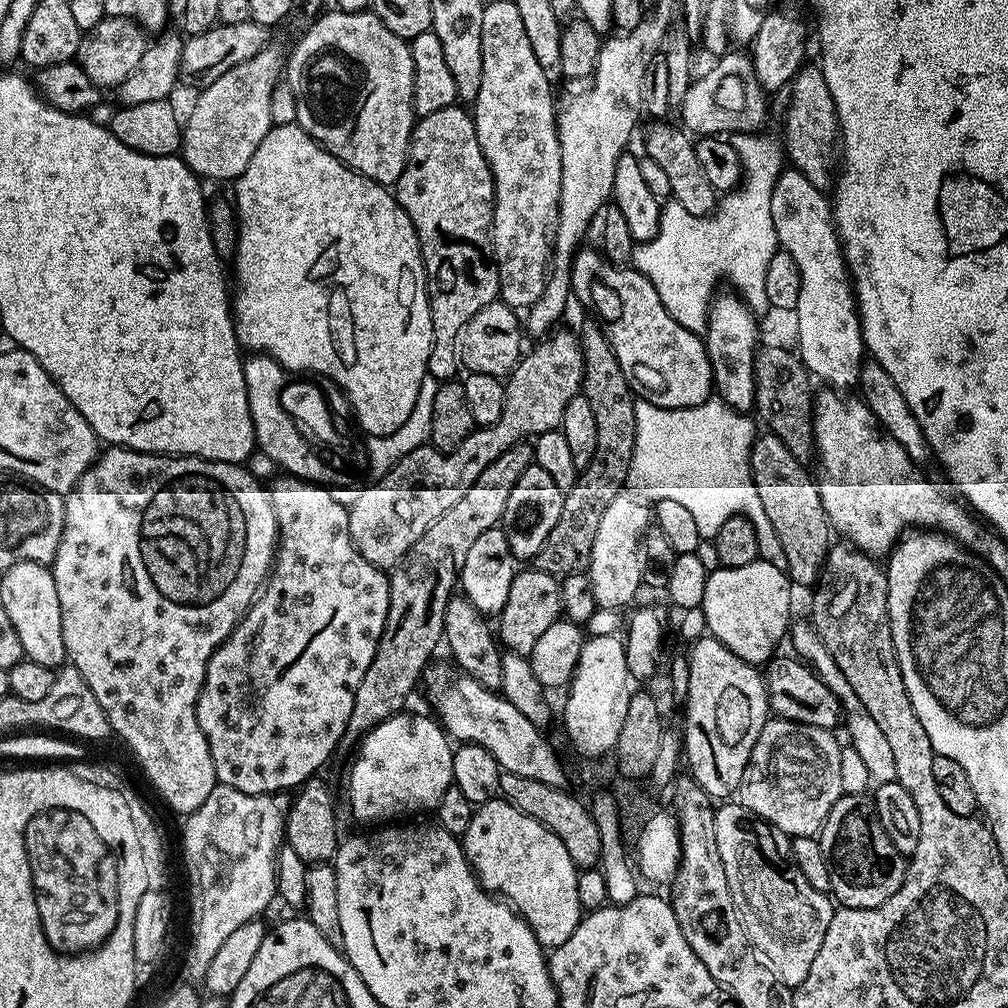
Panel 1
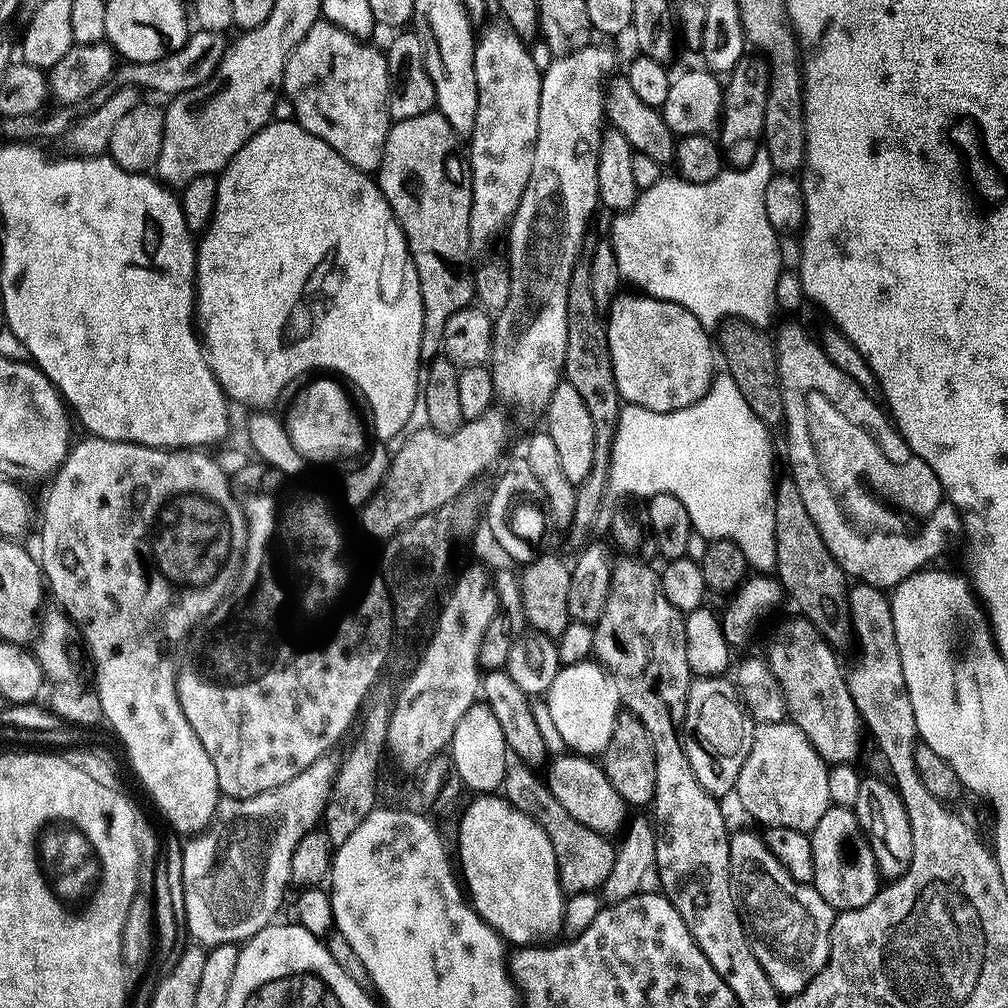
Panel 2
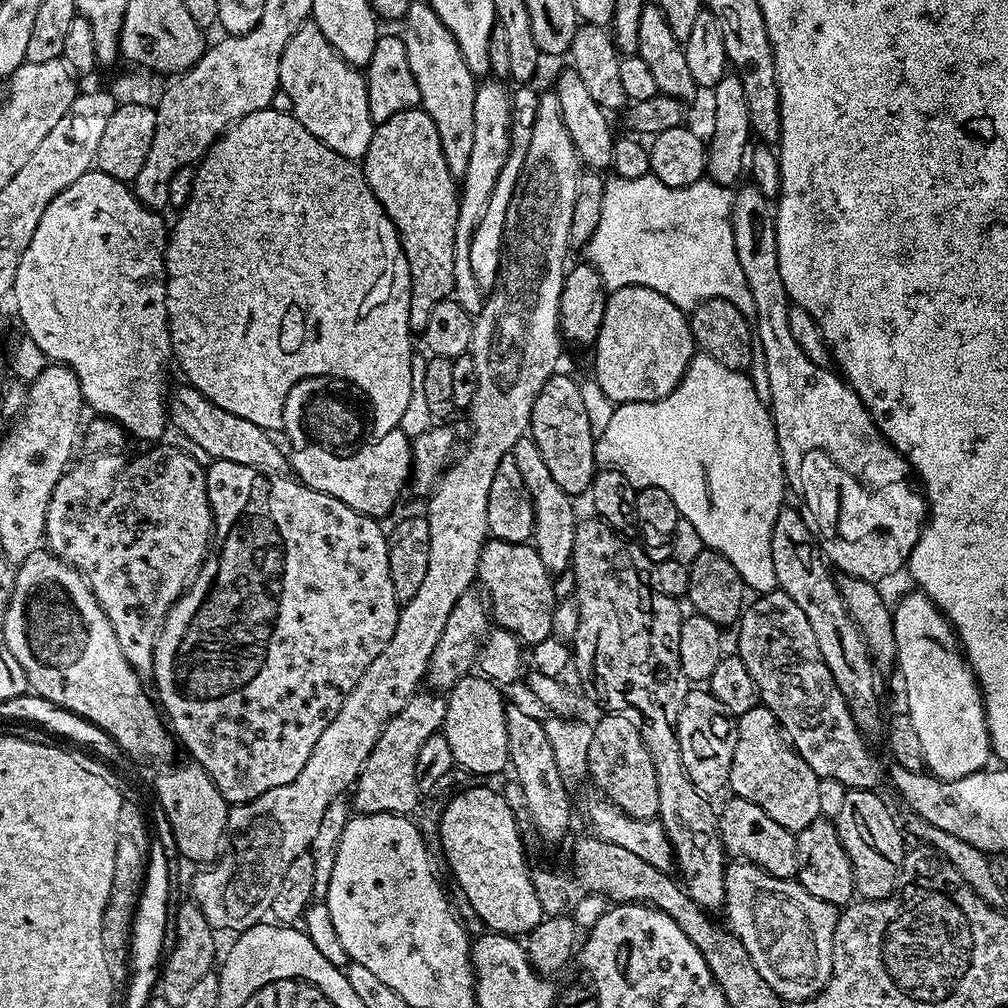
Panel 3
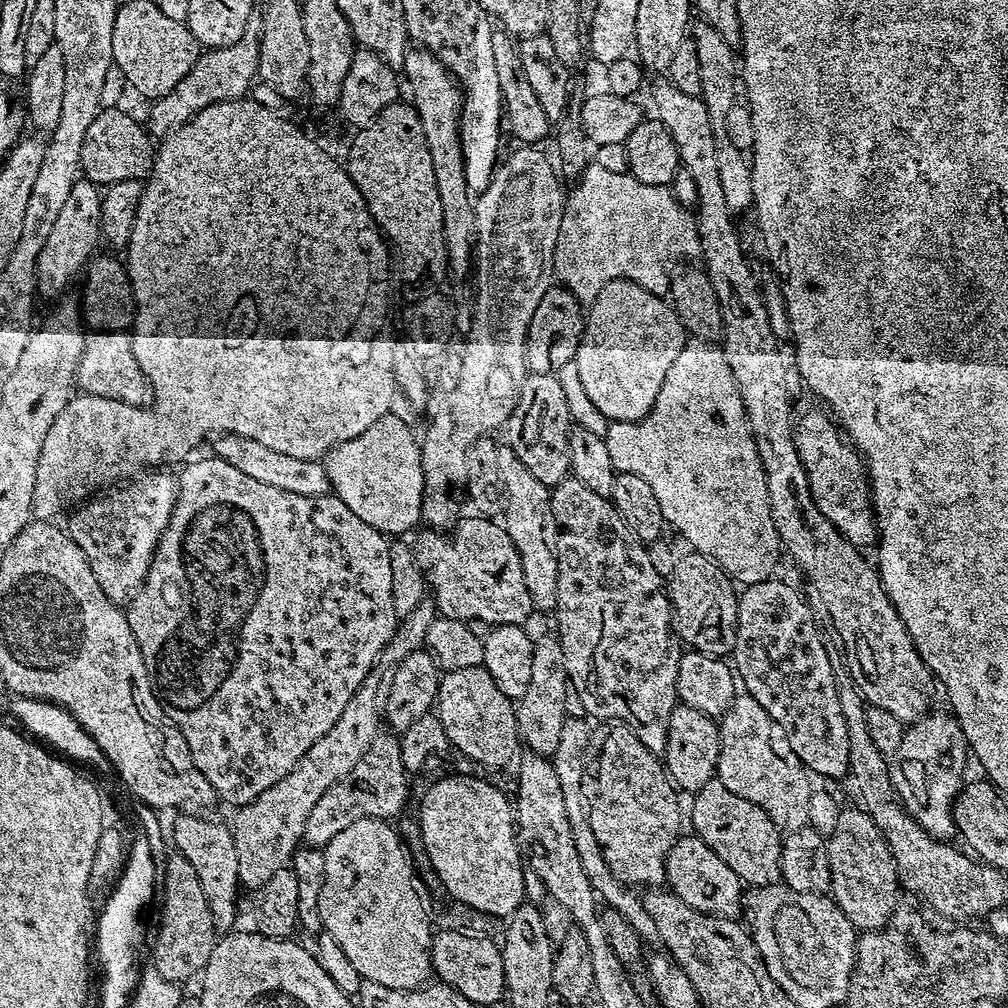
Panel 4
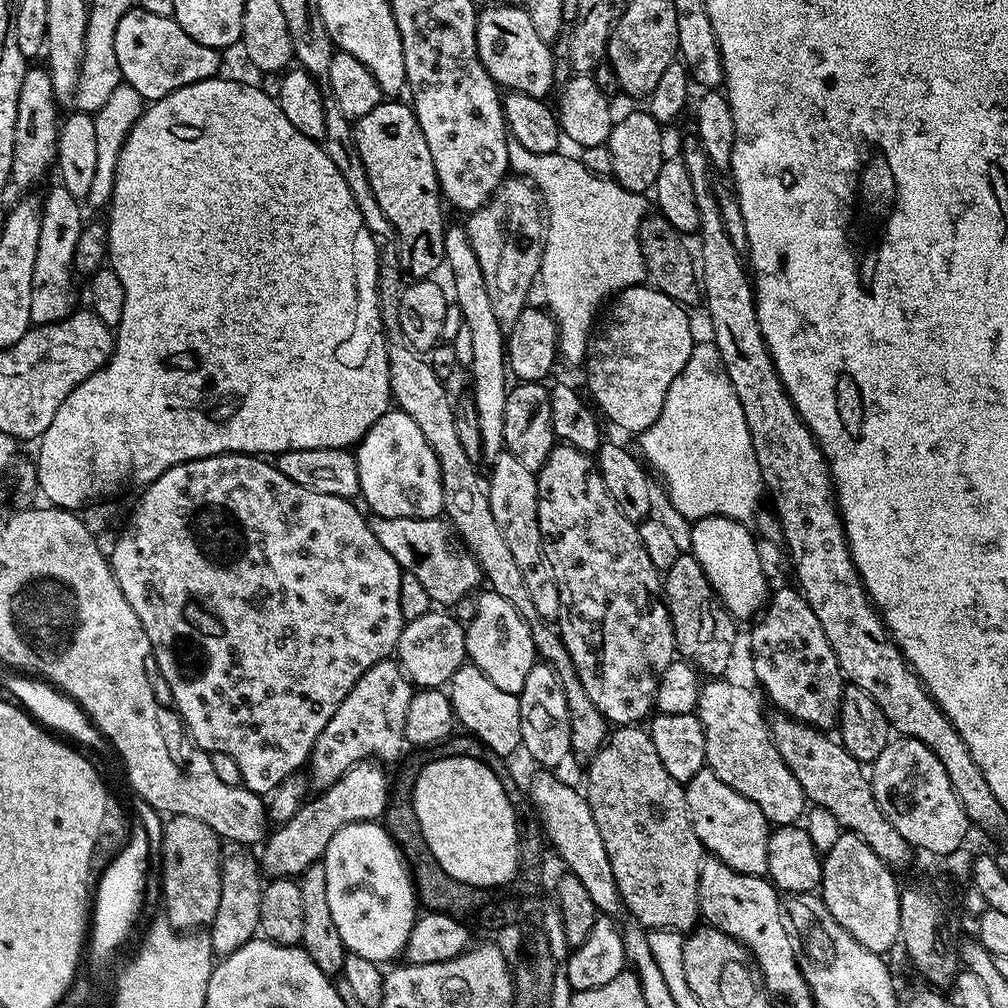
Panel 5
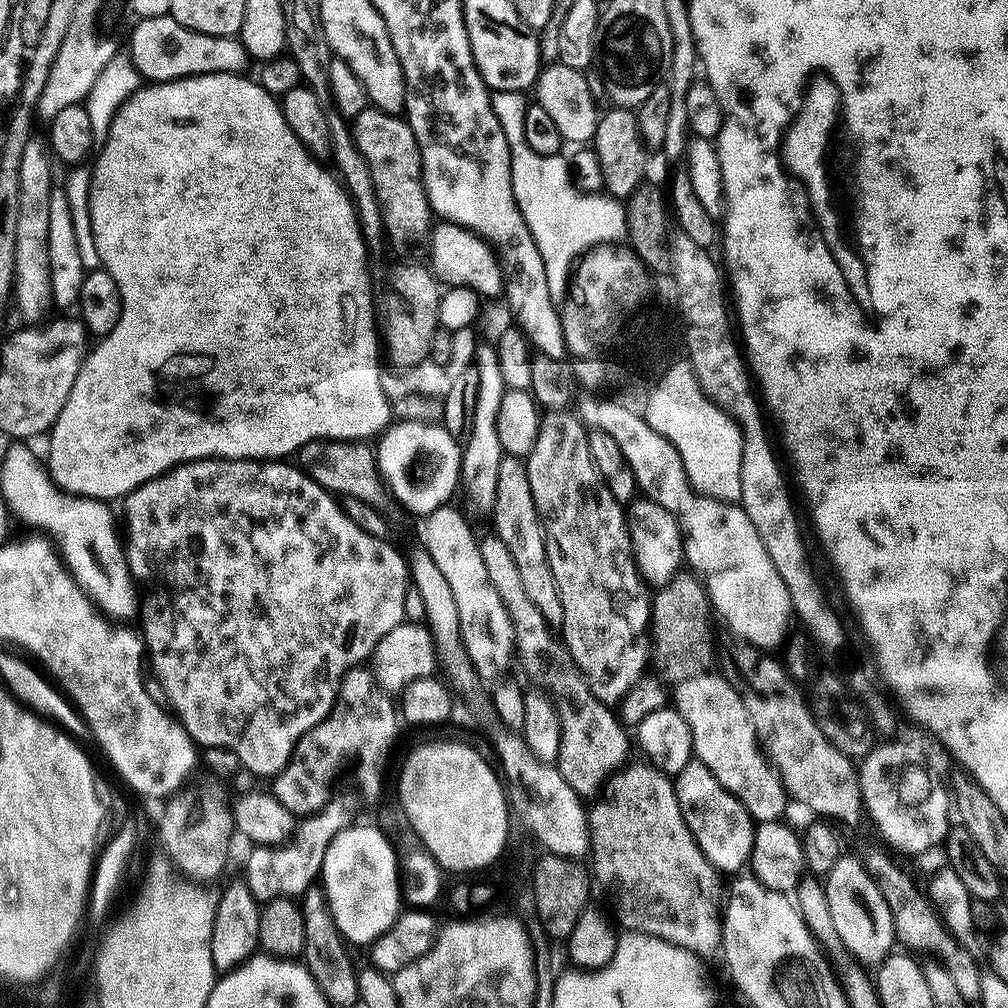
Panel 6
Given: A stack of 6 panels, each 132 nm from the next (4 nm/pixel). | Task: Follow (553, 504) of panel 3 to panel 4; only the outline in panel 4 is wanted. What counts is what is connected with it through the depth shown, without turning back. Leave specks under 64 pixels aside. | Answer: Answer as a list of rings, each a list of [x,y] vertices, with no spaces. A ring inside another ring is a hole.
[[[507,446],[497,447],[496,461],[500,471],[500,486],[502,489],[502,523],[508,531],[510,542],[518,550],[518,558],[522,562],[522,570],[526,578],[526,590],[532,599],[533,609],[537,613],[551,613],[556,607],[558,594],[558,570],[556,569],[556,553],[552,551],[550,532],[546,525],[550,520],[548,510],[549,485],[538,482],[526,465]]]

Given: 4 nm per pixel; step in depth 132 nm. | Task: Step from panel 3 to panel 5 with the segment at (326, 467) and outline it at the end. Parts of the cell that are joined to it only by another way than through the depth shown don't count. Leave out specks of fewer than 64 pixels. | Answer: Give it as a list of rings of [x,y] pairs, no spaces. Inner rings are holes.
[[[399,410],[385,412],[372,429],[355,445],[359,495],[382,518],[422,518],[430,520],[444,511],[444,491],[440,467],[432,447],[426,442],[418,422]]]

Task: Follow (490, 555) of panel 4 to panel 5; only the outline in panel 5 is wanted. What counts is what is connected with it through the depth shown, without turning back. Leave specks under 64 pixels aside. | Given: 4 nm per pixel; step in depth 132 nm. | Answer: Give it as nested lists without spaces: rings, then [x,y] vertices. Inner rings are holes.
[[[373,515],[368,525],[401,570],[414,574],[418,582],[424,580],[422,586],[426,586],[426,594],[432,599],[433,605],[456,604],[467,592],[475,593],[480,588],[482,575],[475,557],[456,540],[457,545],[452,541],[453,533],[443,519],[382,518]]]

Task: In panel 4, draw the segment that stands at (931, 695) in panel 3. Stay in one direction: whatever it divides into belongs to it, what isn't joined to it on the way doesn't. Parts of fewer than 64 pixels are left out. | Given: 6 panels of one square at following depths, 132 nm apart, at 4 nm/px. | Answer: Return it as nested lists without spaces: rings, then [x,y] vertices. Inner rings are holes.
[[[929,711],[927,716],[905,727],[902,746],[891,757],[888,769],[894,790],[918,826],[935,840],[947,841],[954,832],[954,801],[965,779],[964,759],[969,759],[970,749],[956,717],[947,711],[936,711]]]

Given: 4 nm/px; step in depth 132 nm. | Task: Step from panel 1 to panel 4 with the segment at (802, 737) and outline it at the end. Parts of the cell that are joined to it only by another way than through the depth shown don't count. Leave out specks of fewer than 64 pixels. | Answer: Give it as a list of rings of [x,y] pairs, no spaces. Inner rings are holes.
[[[740,694],[719,717],[718,727],[720,753],[716,763],[716,776],[722,782],[722,786],[738,794],[738,798],[746,798],[746,802],[754,802],[768,815],[770,822],[774,822],[781,830],[805,827],[808,823],[809,801],[814,784],[808,781],[810,779],[808,769],[799,760],[797,754],[794,754],[794,750],[787,742],[786,734],[774,723],[770,714],[752,696]]]

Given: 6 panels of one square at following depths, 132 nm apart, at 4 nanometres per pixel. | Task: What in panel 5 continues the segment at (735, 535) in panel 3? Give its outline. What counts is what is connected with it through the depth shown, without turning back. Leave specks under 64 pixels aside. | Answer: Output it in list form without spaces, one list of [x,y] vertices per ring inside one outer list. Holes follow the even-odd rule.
[[[693,343],[690,362],[686,362],[678,378],[674,378],[664,399],[662,414],[639,440],[642,456],[644,451],[643,459],[656,467],[657,474],[668,487],[668,500],[673,510],[685,516],[688,522],[701,520],[704,516],[725,516],[731,520],[748,522],[757,515],[761,507],[762,473],[754,454],[750,430],[746,426],[746,414],[742,414],[742,402],[738,402],[738,394],[724,373],[720,351],[715,343]]]

